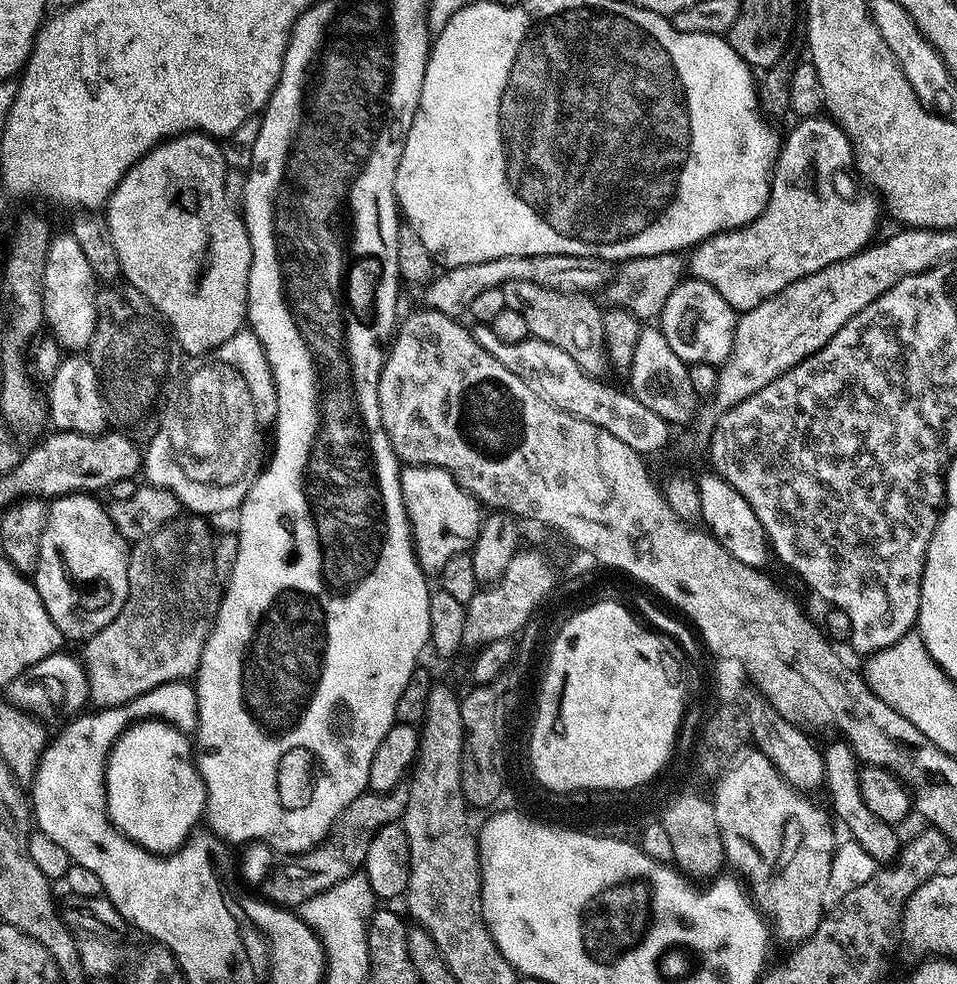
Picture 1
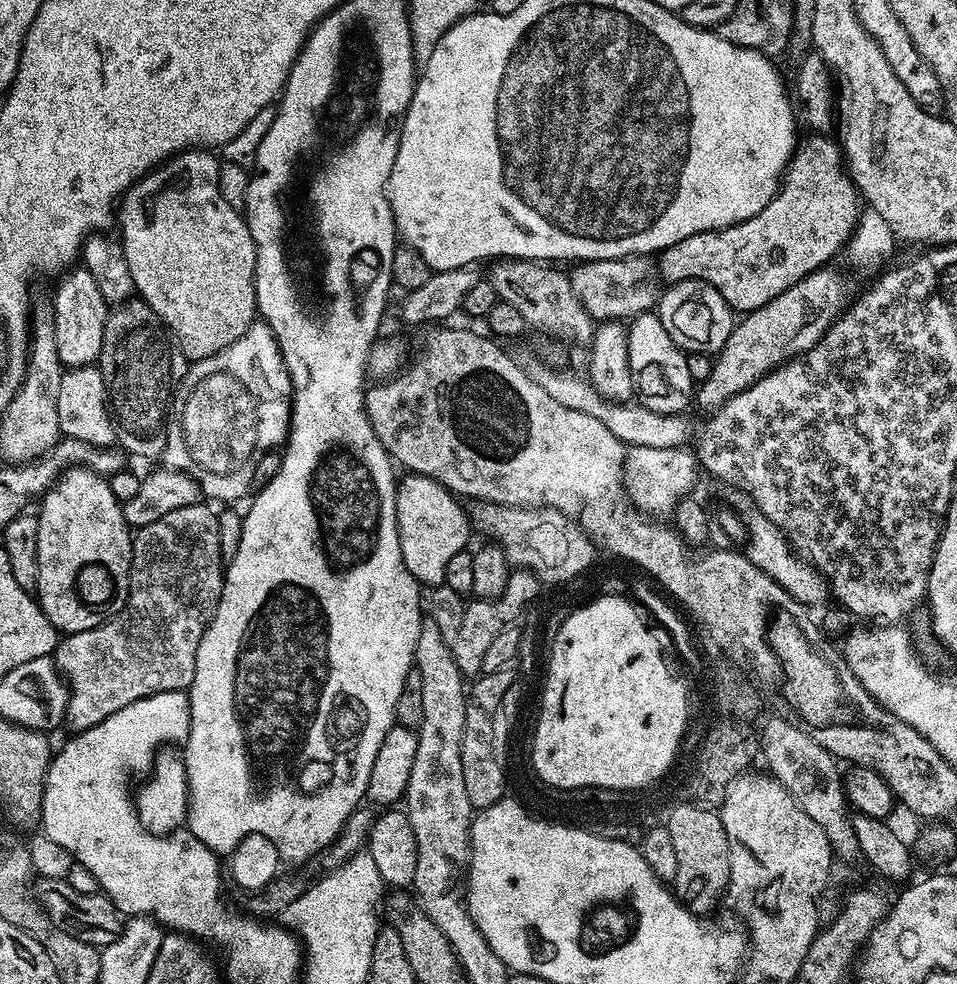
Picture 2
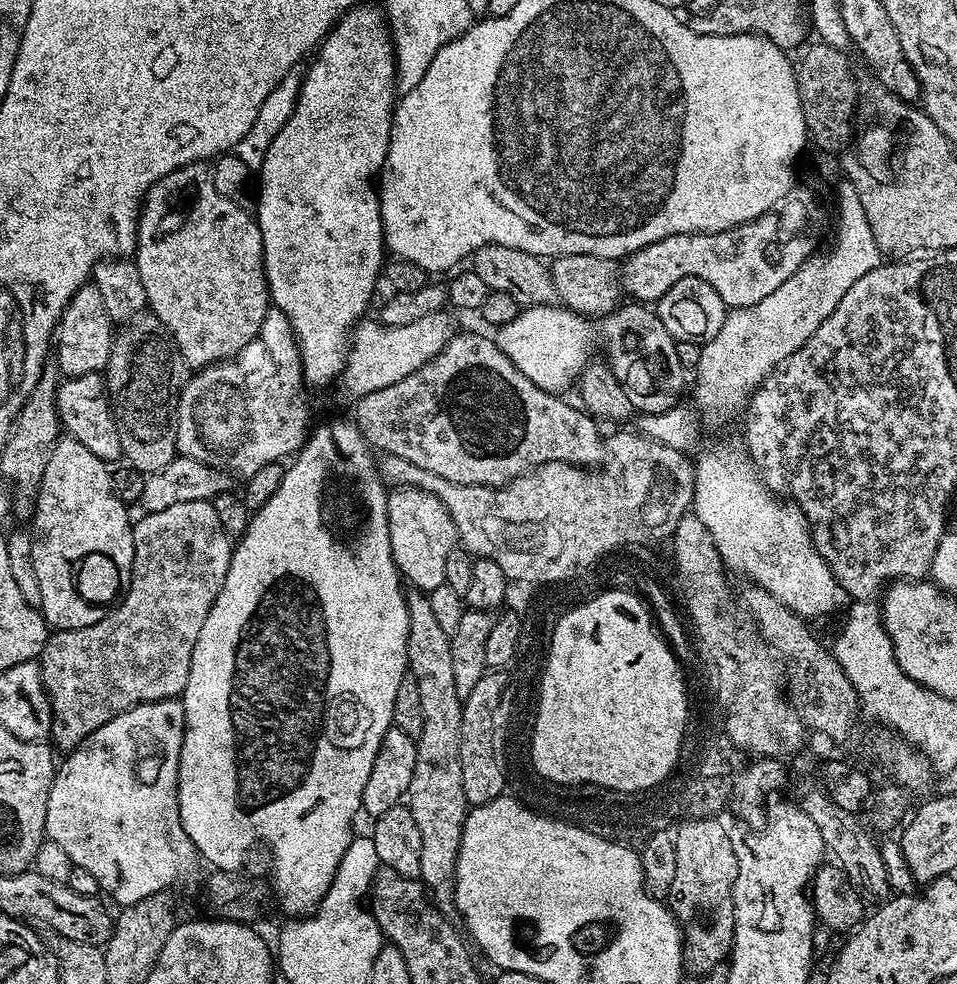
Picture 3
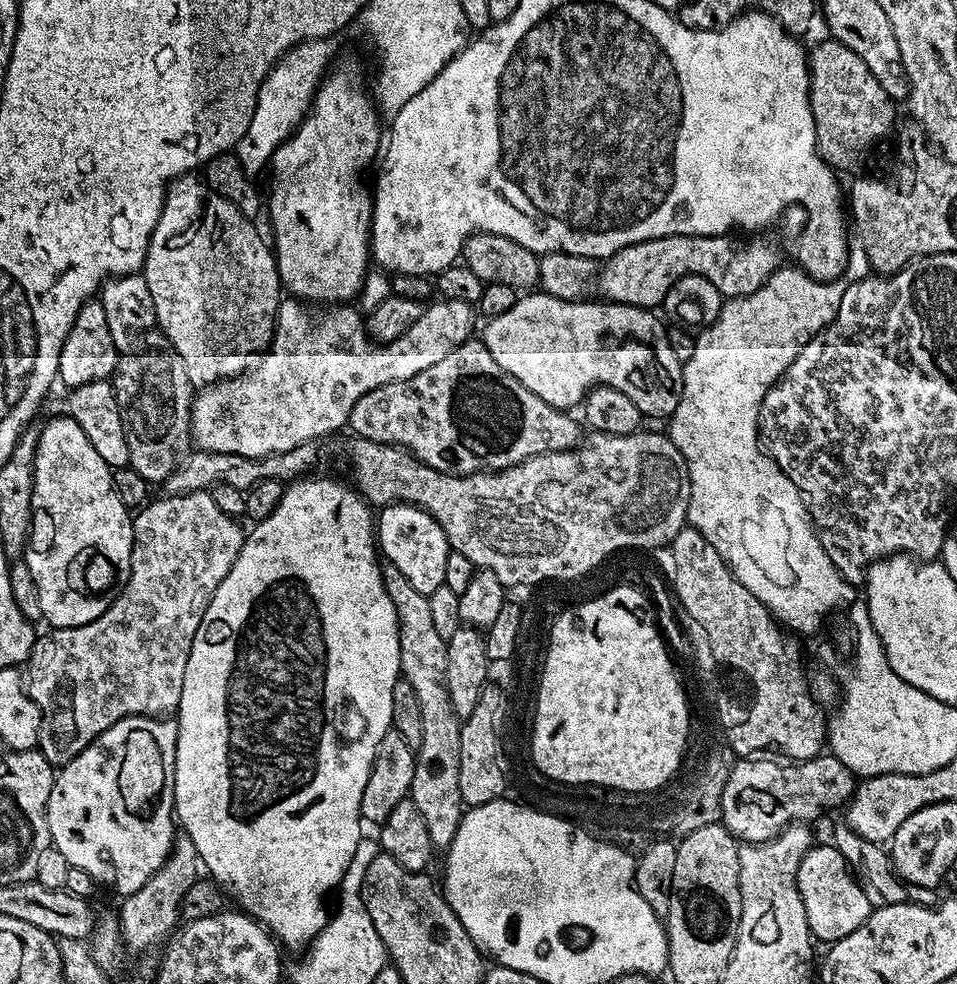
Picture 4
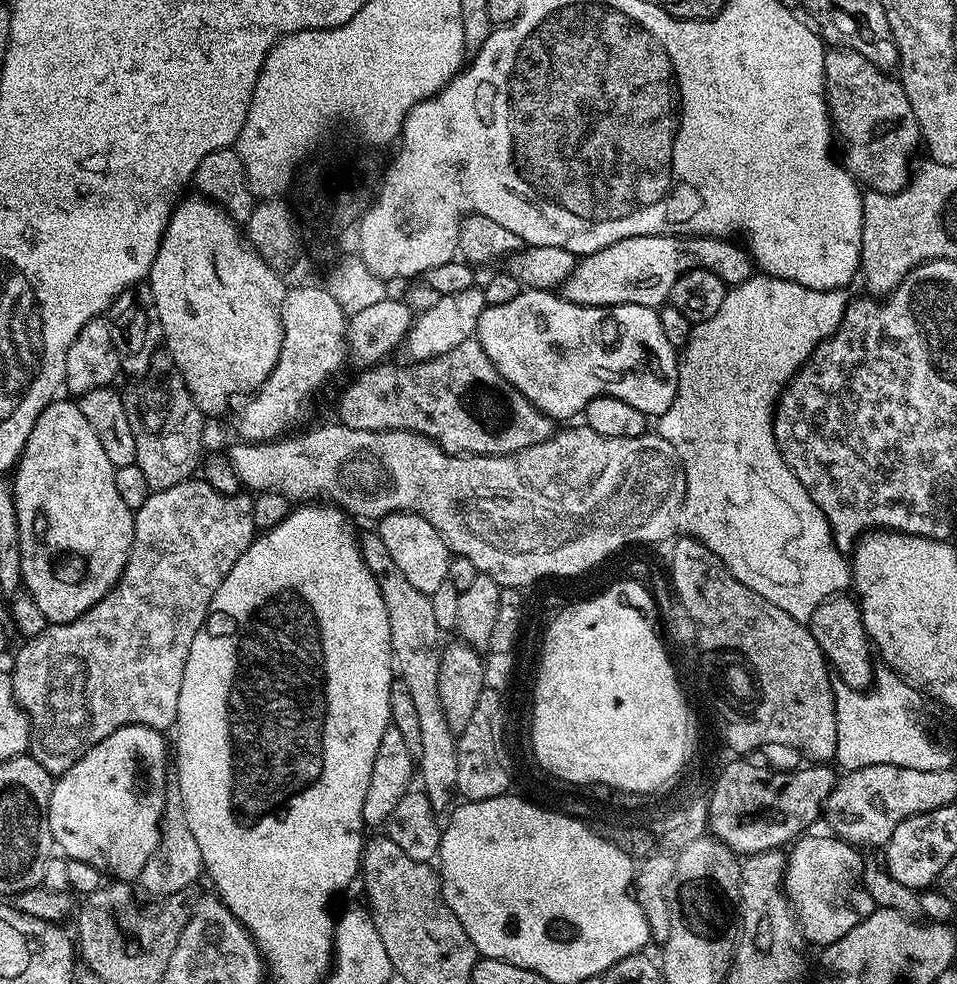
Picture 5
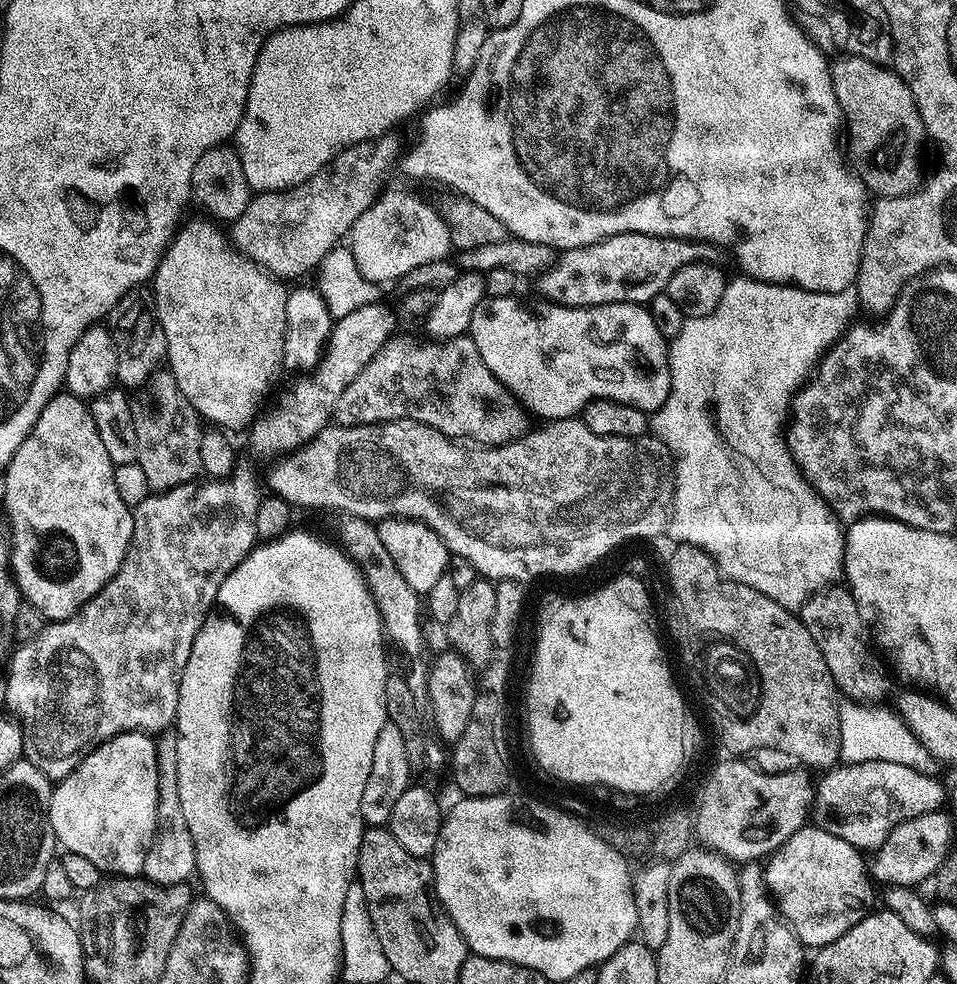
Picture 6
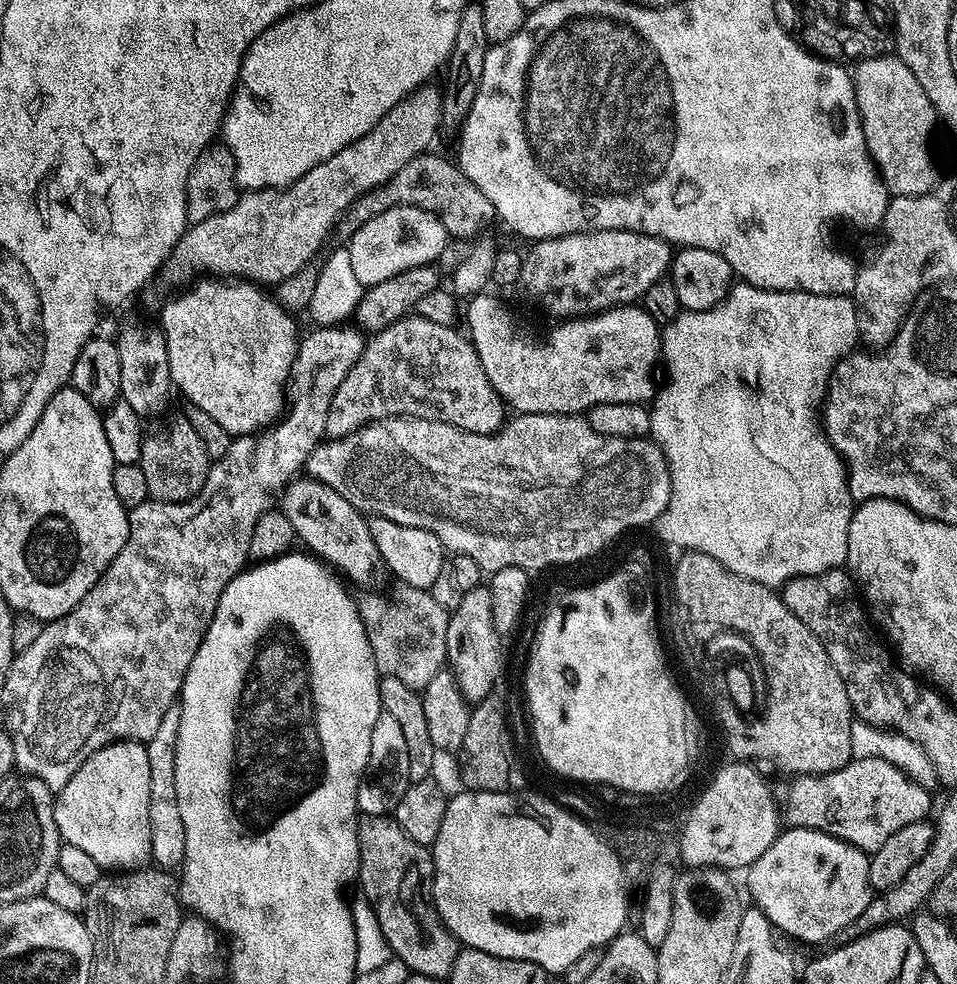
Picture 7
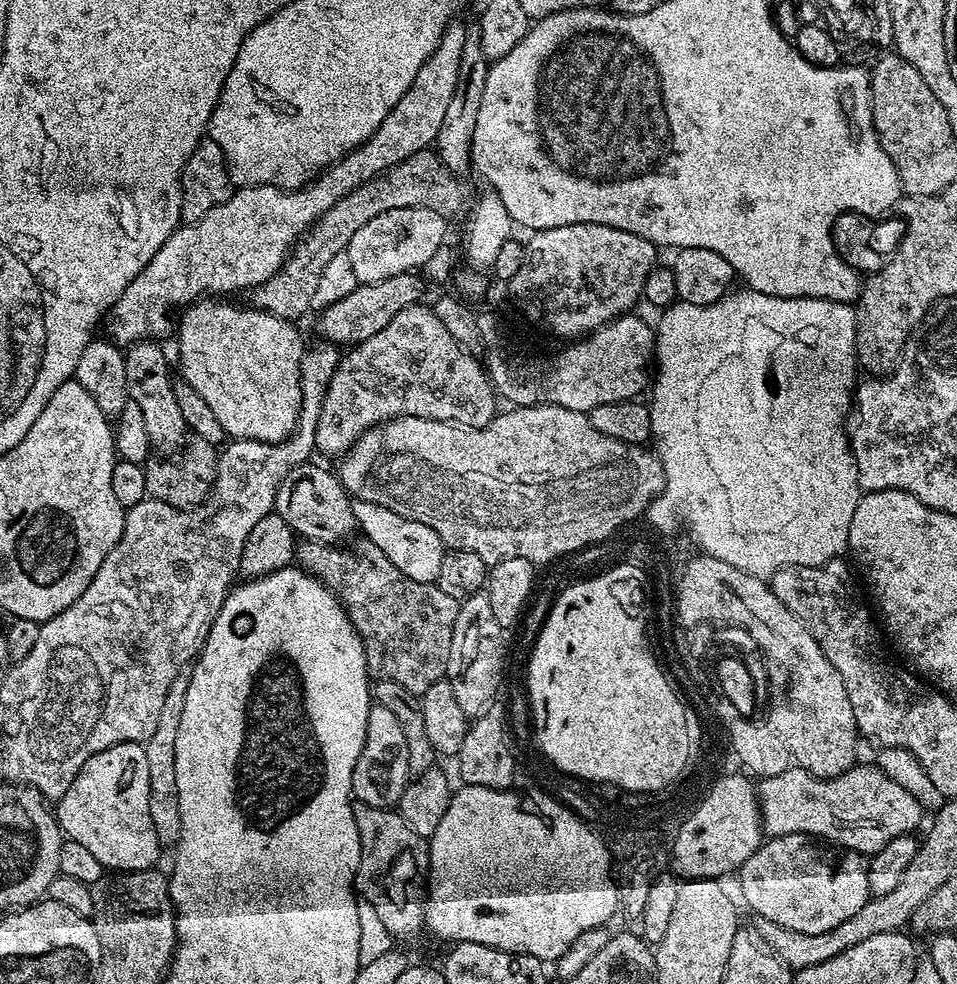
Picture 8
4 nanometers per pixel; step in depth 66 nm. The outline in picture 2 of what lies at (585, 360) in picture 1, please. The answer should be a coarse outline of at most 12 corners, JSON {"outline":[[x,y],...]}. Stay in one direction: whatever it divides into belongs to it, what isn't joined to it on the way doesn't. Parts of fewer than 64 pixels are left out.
{"outline":[[544,262],[492,266],[497,297],[529,329],[591,345],[572,281]]}

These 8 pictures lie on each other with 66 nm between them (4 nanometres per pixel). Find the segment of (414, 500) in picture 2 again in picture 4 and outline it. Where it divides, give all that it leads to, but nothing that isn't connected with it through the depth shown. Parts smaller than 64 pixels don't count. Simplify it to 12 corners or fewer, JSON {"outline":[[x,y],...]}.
{"outline":[[386,504],[383,559],[422,595],[446,578],[448,539],[426,510]]}

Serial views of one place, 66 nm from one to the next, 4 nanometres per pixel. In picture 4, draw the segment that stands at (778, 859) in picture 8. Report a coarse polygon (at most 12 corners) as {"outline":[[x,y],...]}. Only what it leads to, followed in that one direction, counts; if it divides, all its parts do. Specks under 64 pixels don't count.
{"outline":[[817,843],[796,875],[817,941],[854,934],[874,901],[846,858]]}

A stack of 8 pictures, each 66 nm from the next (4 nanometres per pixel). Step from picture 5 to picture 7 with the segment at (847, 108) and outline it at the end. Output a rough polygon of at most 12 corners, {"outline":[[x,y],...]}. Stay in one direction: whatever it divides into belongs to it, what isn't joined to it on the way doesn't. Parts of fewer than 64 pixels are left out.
{"outline":[[895,54],[851,73],[868,155],[892,196],[938,183],[938,117]]}

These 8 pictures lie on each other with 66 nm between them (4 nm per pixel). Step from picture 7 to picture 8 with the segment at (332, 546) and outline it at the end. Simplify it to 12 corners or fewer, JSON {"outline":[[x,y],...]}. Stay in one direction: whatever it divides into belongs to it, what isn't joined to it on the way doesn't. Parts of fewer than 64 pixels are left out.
{"outline":[[294,466],[276,513],[297,537],[339,545],[357,531],[335,471]]}

